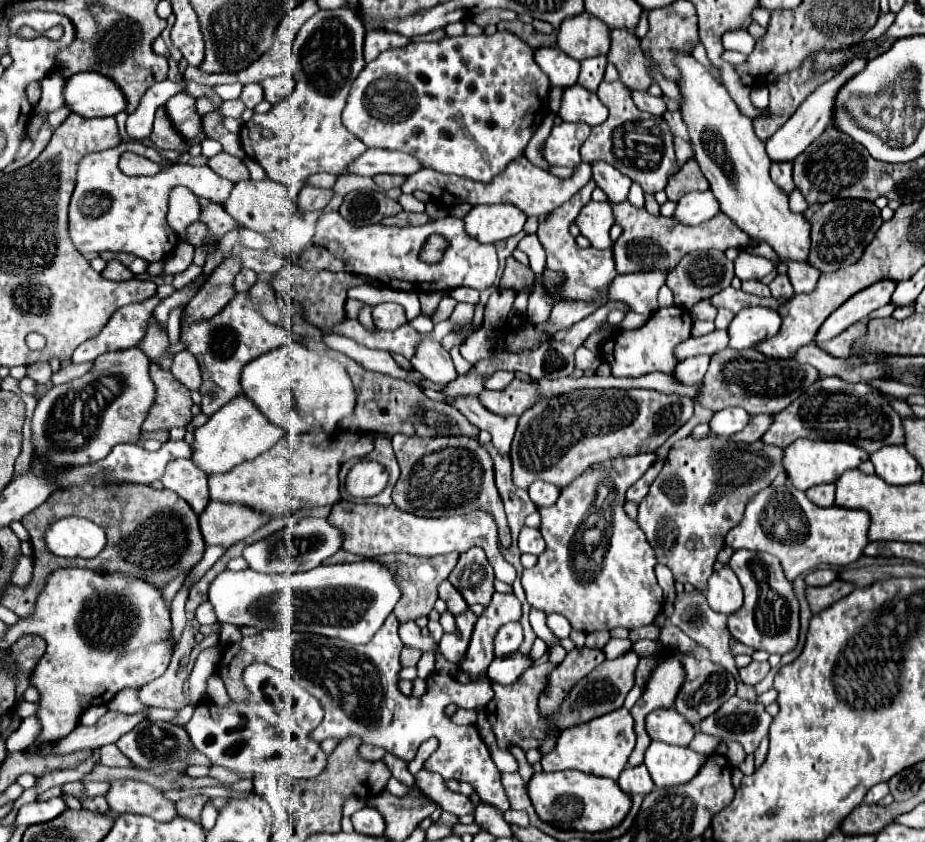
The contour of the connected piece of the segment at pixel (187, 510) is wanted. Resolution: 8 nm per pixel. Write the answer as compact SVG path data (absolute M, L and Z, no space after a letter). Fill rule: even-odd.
M76 486L66 490L56 490L42 506L26 514L26 518L20 520L22 526L30 534L32 544L32 556L34 556L34 572L28 586L6 586L2 592L2 606L16 612L18 616L28 616L34 612L34 602L40 590L44 588L46 576L52 570L68 568L68 566L80 566L90 568L98 572L126 572L130 576L142 578L146 582L152 582L156 586L166 586L174 576L178 576L184 570L190 570L196 566L204 554L204 538L198 528L198 516L194 510L186 504L186 500L178 498L178 494L162 488L154 490L152 486ZM64 516L82 516L92 522L100 522L100 526L106 532L106 548L98 558L58 558L54 554L46 552L46 546L42 542L42 534L46 528Z

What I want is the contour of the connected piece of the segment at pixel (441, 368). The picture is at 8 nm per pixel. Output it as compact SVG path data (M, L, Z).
M436 340L422 342L422 346L418 346L418 350L414 352L414 358L410 358L410 364L436 384L450 382L458 376L450 352Z

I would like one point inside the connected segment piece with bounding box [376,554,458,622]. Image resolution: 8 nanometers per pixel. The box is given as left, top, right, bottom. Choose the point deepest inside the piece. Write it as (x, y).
(418, 577)

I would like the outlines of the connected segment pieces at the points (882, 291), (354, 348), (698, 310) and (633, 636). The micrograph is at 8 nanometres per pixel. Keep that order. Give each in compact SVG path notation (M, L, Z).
M882 280L876 282L868 288L864 288L862 292L854 294L852 298L848 298L838 310L834 310L834 314L830 314L826 318L826 322L820 326L818 334L816 334L816 342L826 342L832 340L834 336L842 334L846 328L850 328L852 324L864 320L870 312L874 312L876 308L884 306L890 302L892 292L896 288L896 282L890 280Z
M326 334L324 338L324 344L332 350L338 350L354 360L358 360L358 364L362 364L364 368L368 370L374 370L374 372L384 372L388 376L394 376L394 378L402 378L402 380L408 380L412 384L420 382L422 376L412 372L412 370L404 370L402 366L398 366L394 362L394 358L386 352L386 350L370 350L358 342L354 342L352 338L346 338L346 336L340 336L340 334Z
M704 299L695 304L690 310L691 318L700 321L714 321L717 315L717 308L715 308L710 299Z
M650 624L647 626L642 626L640 628L634 628L630 630L629 638L631 641L636 642L640 639L651 639L651 640L658 640L658 636L660 634L660 630L654 624Z

